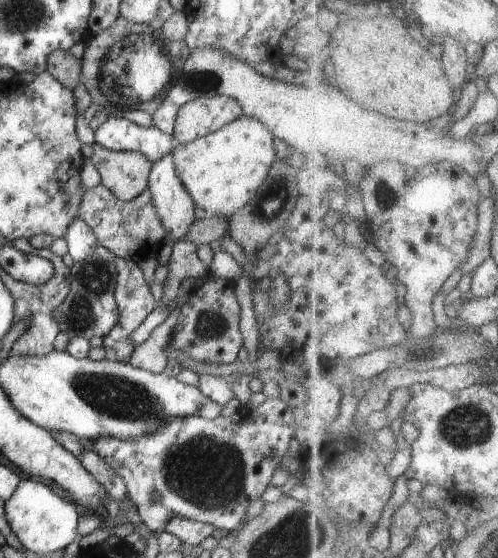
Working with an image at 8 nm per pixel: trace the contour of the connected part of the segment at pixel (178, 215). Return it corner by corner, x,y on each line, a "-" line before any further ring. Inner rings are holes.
171,154
152,164
147,191
165,231
163,239
168,236
173,243
184,240
195,220
193,211
196,207
175,173

